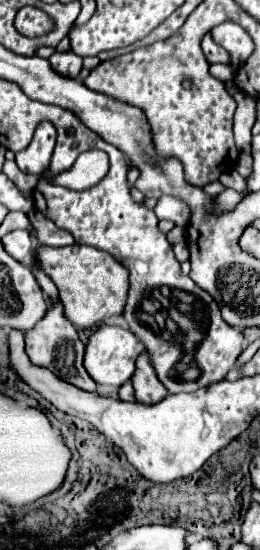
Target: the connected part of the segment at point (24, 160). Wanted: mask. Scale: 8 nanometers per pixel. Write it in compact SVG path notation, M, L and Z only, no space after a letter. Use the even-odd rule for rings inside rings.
M40 124L32 144L16 154L16 164L22 172L28 174L40 174L42 168L50 162L54 148L54 126L52 124Z

